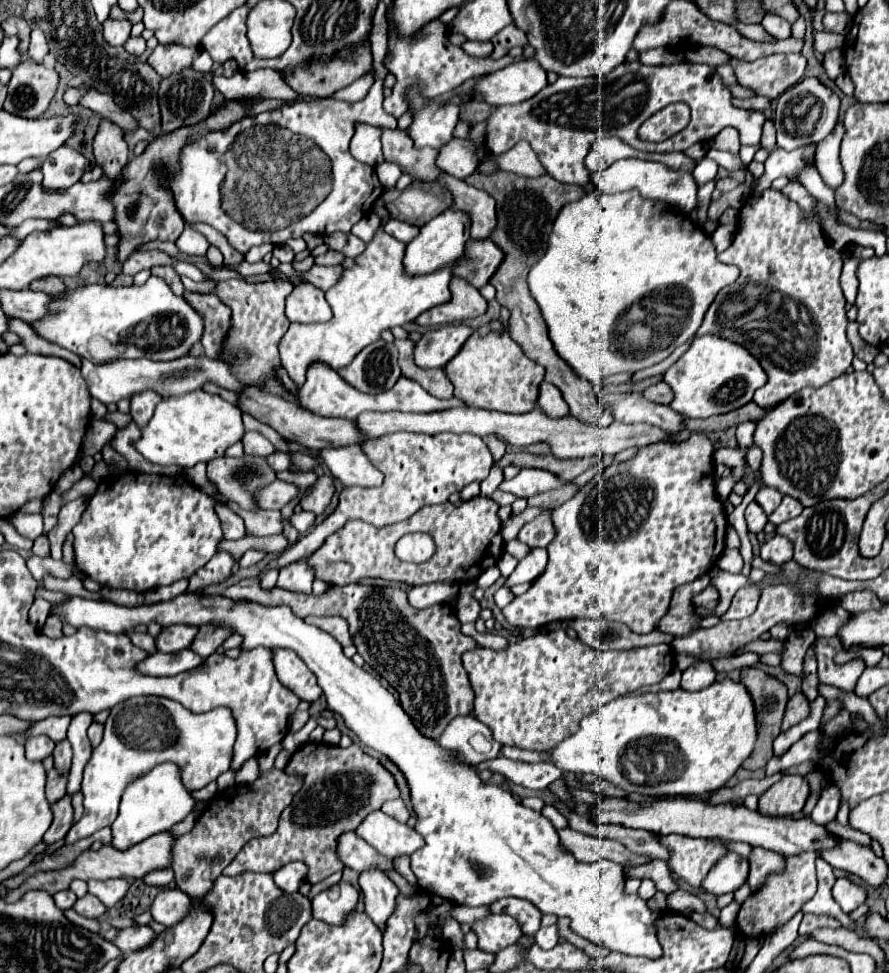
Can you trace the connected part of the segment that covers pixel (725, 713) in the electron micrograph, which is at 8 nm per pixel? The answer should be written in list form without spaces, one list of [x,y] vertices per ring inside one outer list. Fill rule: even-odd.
[[[725,677],[723,681],[715,681],[713,685],[701,689],[701,691],[685,691],[683,687],[675,689],[675,691],[657,691],[657,693],[639,693],[639,695],[625,695],[625,697],[617,697],[605,705],[601,705],[597,711],[593,711],[591,715],[581,719],[581,727],[575,735],[567,737],[561,745],[557,745],[555,749],[551,749],[551,763],[561,769],[561,771],[573,771],[577,775],[585,775],[585,773],[593,773],[609,783],[613,783],[619,789],[625,791],[637,791],[643,795],[699,795],[699,793],[707,793],[713,789],[723,787],[733,775],[735,771],[743,765],[743,761],[751,755],[753,747],[757,741],[757,715],[755,715],[755,703],[753,697],[749,693],[749,689],[741,683],[741,681],[731,681],[729,677]]]

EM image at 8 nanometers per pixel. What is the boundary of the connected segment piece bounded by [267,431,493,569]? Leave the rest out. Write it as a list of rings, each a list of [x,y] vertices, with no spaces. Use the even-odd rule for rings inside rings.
[[[393,433],[383,435],[379,439],[367,441],[363,447],[363,453],[369,457],[369,461],[385,475],[383,487],[379,489],[363,489],[363,487],[345,487],[339,495],[337,509],[317,527],[313,527],[305,537],[301,537],[295,545],[287,547],[283,555],[267,565],[269,567],[285,567],[305,555],[311,555],[321,547],[321,543],[333,535],[339,527],[343,527],[351,519],[363,519],[375,527],[393,525],[397,521],[409,519],[415,511],[419,511],[423,505],[435,505],[445,503],[451,493],[459,493],[465,485],[473,481],[483,481],[489,475],[489,469],[493,465],[493,457],[489,447],[483,443],[477,435],[455,435],[455,433]]]

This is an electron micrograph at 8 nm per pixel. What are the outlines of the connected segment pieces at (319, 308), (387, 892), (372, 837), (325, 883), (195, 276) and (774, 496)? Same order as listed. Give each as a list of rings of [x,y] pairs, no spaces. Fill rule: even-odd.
[[[311,283],[295,285],[287,297],[285,315],[297,323],[321,323],[331,319],[331,307],[325,301],[325,293]]]
[[[373,867],[359,875],[359,887],[365,903],[365,913],[377,923],[377,927],[385,929],[385,919],[393,913],[393,903],[397,897],[395,883],[381,873],[381,869]]]
[[[373,811],[371,815],[367,815],[355,833],[389,859],[411,855],[423,845],[421,835],[413,827],[397,821],[383,811]]]
[[[342,870],[334,873],[329,876],[327,879],[315,884],[315,887],[311,889],[311,893],[309,893],[309,897],[313,897],[313,895],[317,895],[317,893],[321,893],[326,888],[330,888],[331,886],[337,884],[342,877]]]
[[[177,261],[177,263],[175,263],[175,269],[177,269],[179,275],[183,275],[183,277],[189,277],[189,279],[193,279],[193,281],[205,281],[203,273],[201,273],[195,265],[191,265],[191,263]]]
[[[771,487],[759,489],[759,493],[755,497],[755,501],[763,507],[765,515],[771,515],[771,511],[775,511],[775,507],[781,503],[781,499],[783,499],[783,495],[777,489],[771,489]]]

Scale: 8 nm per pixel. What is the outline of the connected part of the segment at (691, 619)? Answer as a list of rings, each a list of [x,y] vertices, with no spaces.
[[[703,575],[703,577],[695,579],[693,583],[687,583],[685,587],[677,589],[673,593],[669,615],[665,617],[665,621],[661,621],[661,625],[657,625],[657,629],[663,633],[671,633],[675,637],[685,637],[689,633],[693,633],[695,629],[699,629],[701,615],[695,611],[697,607],[693,605],[691,599],[699,591],[703,591],[707,585],[709,585],[709,575]]]

